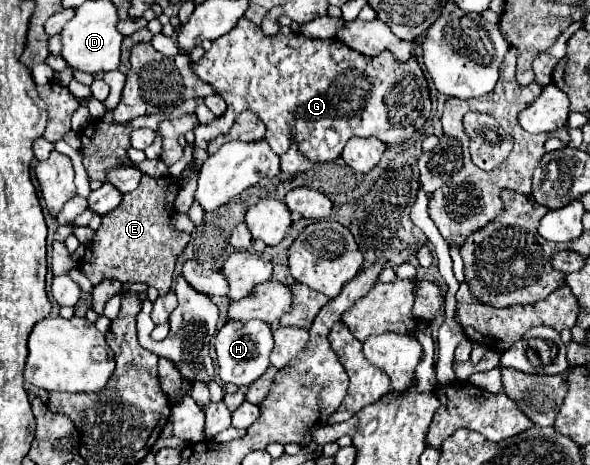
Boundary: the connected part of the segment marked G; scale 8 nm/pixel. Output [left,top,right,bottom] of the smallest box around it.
[181,17,431,185]

